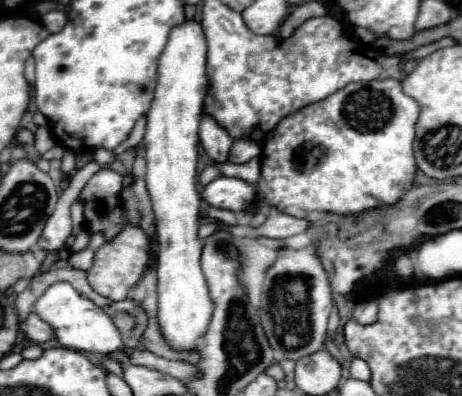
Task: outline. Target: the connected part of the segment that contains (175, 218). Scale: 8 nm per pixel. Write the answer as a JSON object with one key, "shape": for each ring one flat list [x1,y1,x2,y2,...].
{"shape":[[189,19,175,25,169,41,159,57,157,89,147,113,145,131,145,159,147,159,147,189,153,203,157,223,157,293,159,311,157,319,165,341,173,349,195,349,195,339,207,331,213,315,213,301,205,275,201,271,203,239,199,239,199,193,197,193,197,145,199,145,199,119,203,99,207,93,207,41,203,25]]}

